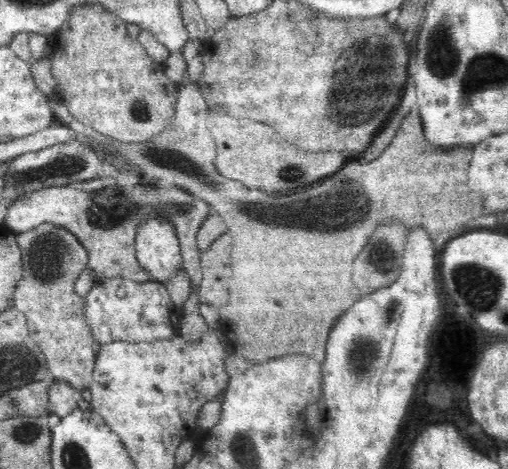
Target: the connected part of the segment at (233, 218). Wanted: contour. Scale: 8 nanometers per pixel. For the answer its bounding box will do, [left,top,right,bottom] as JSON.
[49,85,361,363]

